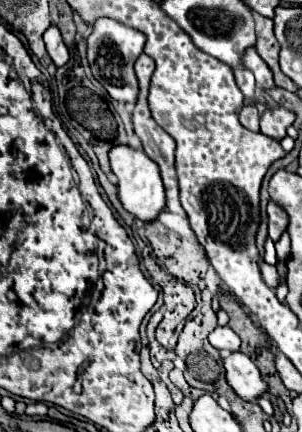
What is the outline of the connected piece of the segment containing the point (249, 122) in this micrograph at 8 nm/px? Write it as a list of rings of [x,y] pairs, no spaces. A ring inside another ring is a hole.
[[[255,104],[243,106],[243,108],[241,108],[241,114],[239,114],[239,120],[241,120],[241,124],[243,124],[245,128],[259,132],[259,114],[257,114]]]

